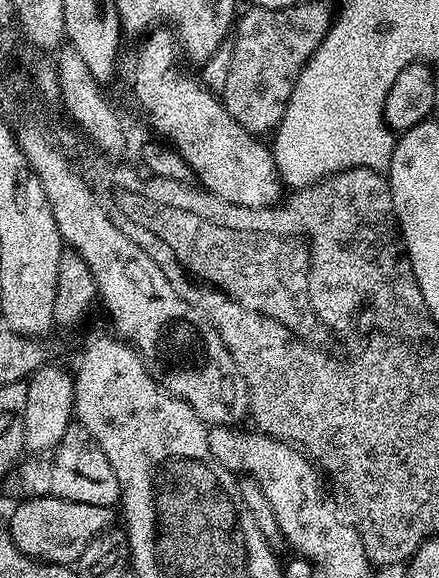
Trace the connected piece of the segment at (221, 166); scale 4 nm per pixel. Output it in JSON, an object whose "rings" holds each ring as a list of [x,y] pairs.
{"rings":[[[145,37],[132,64],[132,96],[148,112],[148,120],[157,132],[188,163],[189,173],[197,176],[199,187],[231,204],[251,208],[269,208],[282,199],[280,172],[271,147],[263,139],[247,132],[224,109],[221,97],[204,87],[195,75],[182,72],[172,63],[178,50],[168,38]]]}

